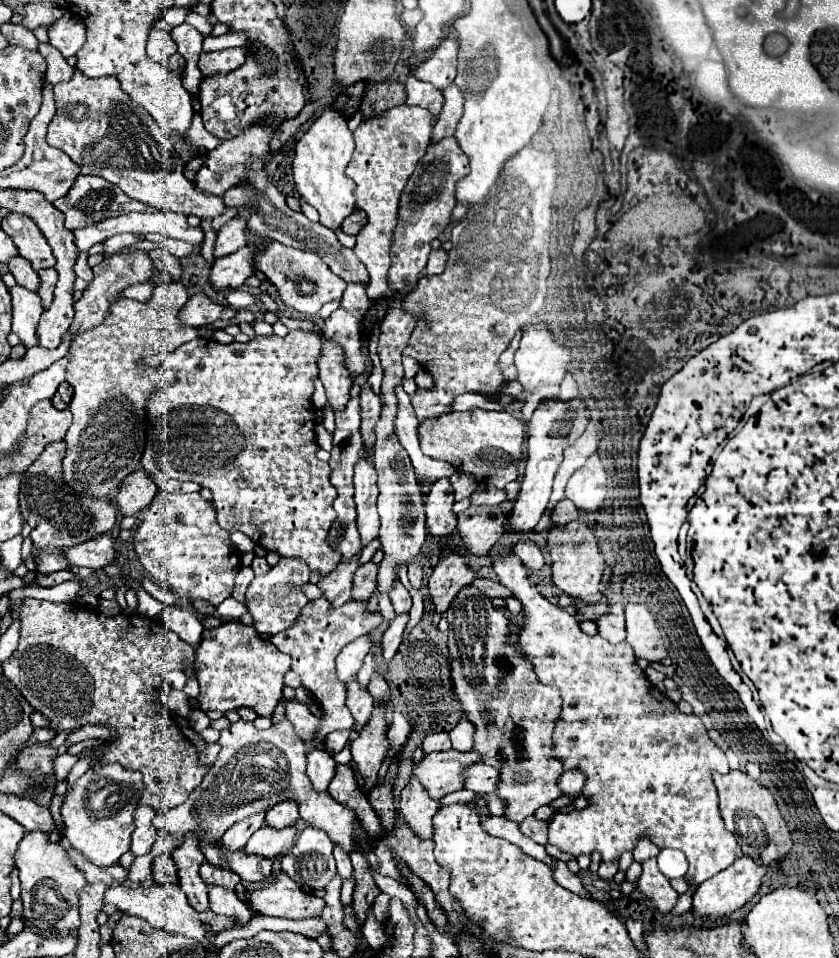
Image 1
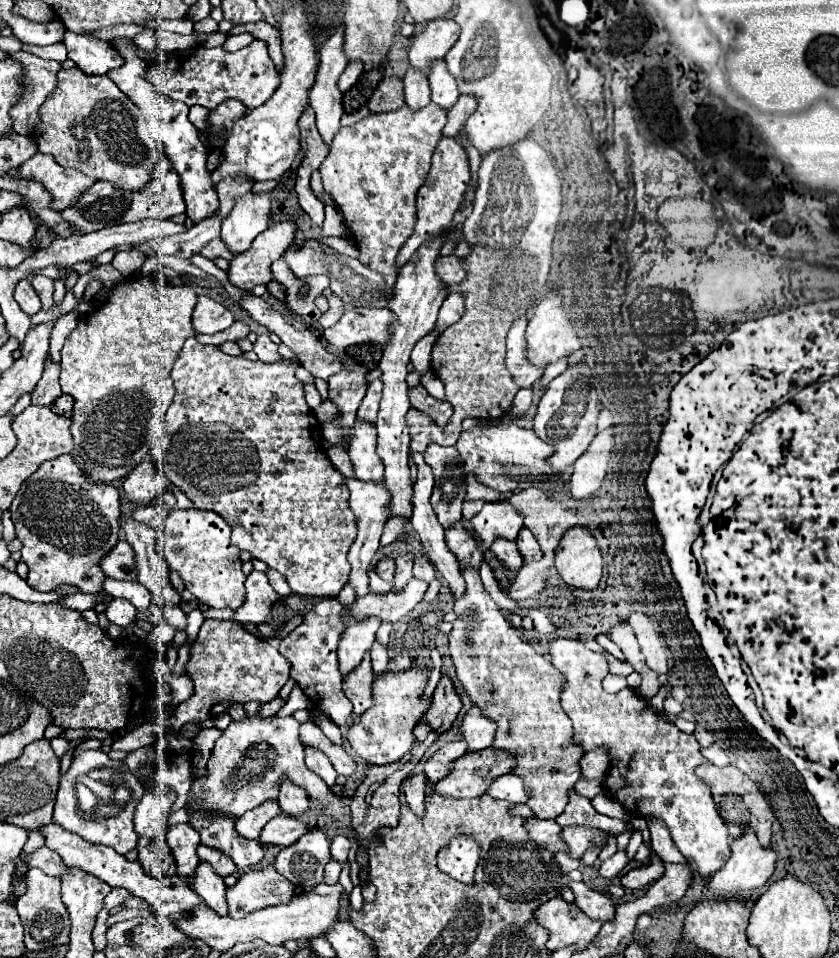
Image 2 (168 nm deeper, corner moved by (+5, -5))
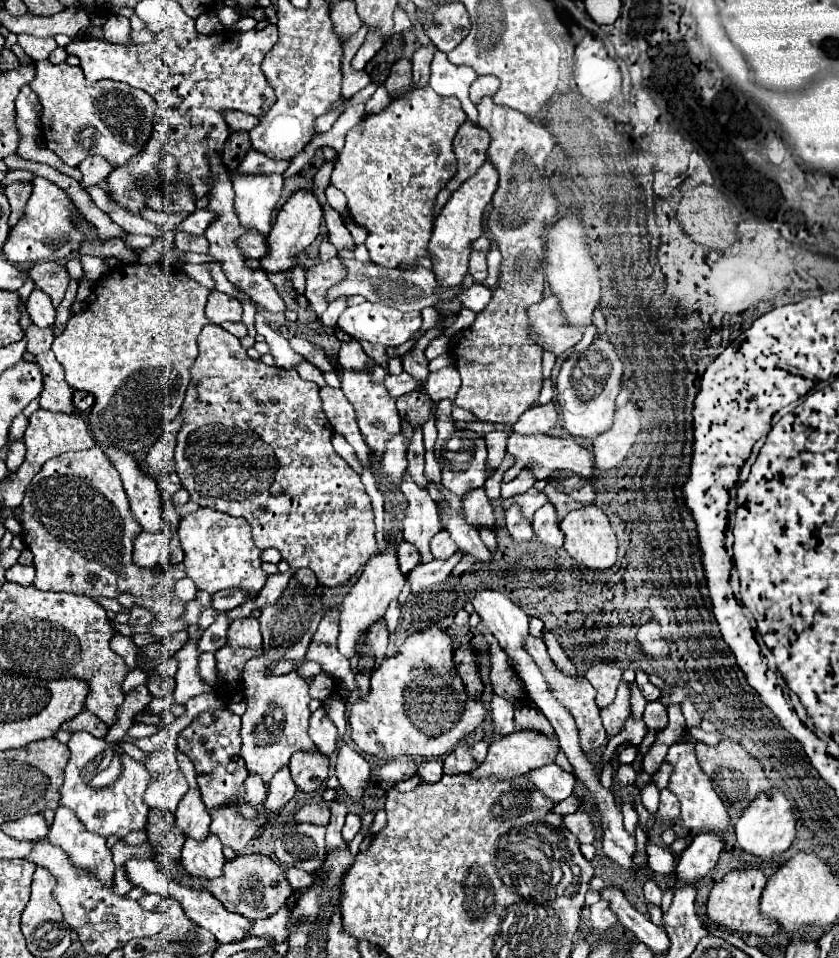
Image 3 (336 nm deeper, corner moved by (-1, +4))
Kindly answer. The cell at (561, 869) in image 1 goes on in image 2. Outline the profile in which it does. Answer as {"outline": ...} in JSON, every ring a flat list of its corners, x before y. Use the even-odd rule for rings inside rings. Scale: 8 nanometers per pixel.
{"outline":[[571,882,569,884,571,892,575,894,575,904,593,920,611,920,615,912,615,902,603,894,587,888,583,882]]}

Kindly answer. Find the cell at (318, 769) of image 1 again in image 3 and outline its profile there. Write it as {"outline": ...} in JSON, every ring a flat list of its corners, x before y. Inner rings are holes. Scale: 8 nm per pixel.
{"outline":[[319,707,313,715,311,715,311,721,309,721,309,735,313,739,313,743,325,753,325,755,331,755,337,747,337,727,333,725,333,721,327,717,327,711,325,707]]}

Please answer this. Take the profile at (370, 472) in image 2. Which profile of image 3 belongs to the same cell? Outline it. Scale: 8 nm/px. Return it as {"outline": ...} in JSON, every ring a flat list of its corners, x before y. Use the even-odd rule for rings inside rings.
{"outline":[[343,369,339,379,341,379,341,389,343,389,345,397,355,407,357,423,359,423,359,429,361,429,361,433,365,437,365,443,377,453,377,457,381,457,387,439,393,433,401,431,401,419,399,419,397,407,395,407,395,399,389,395,389,391,387,391,387,387,383,387,383,383,373,381,373,377,369,375,367,369,363,369,363,371,347,371,347,369]]}

